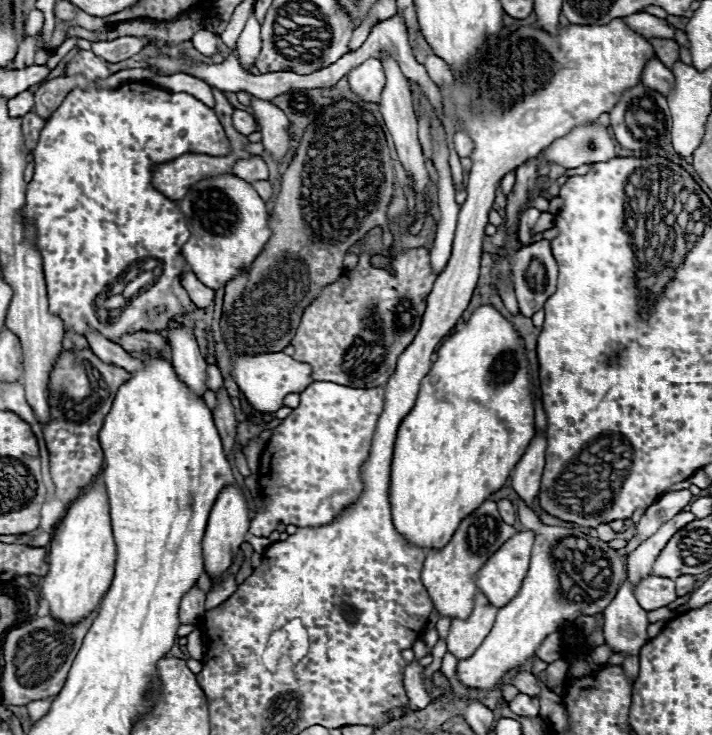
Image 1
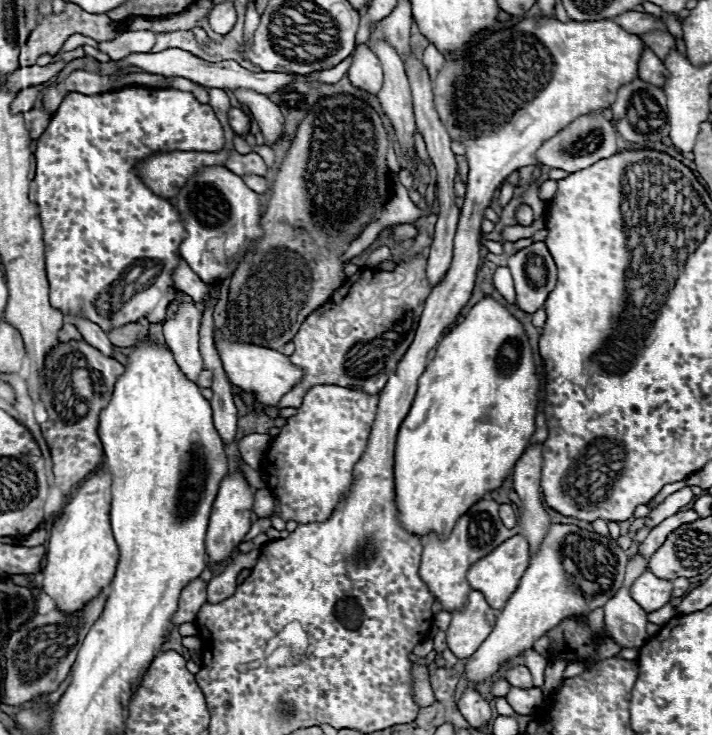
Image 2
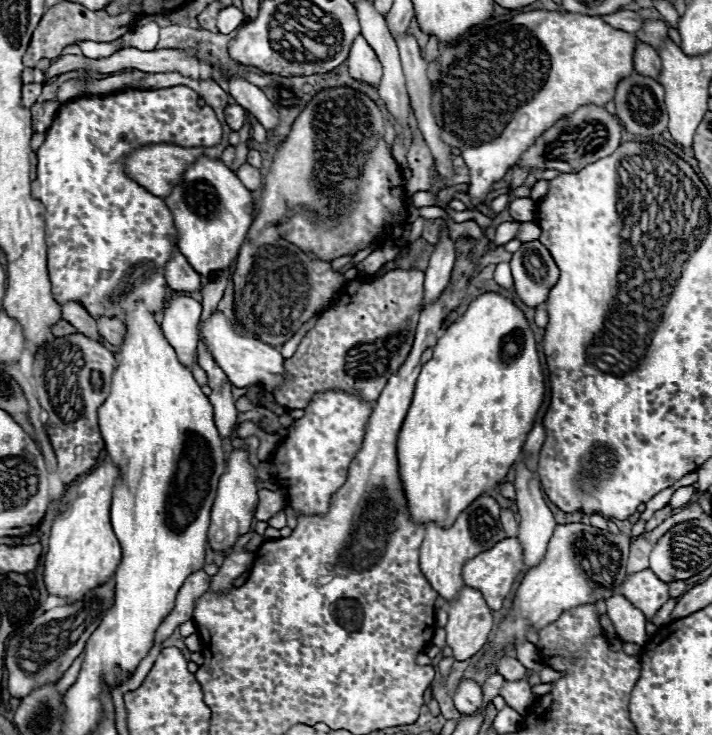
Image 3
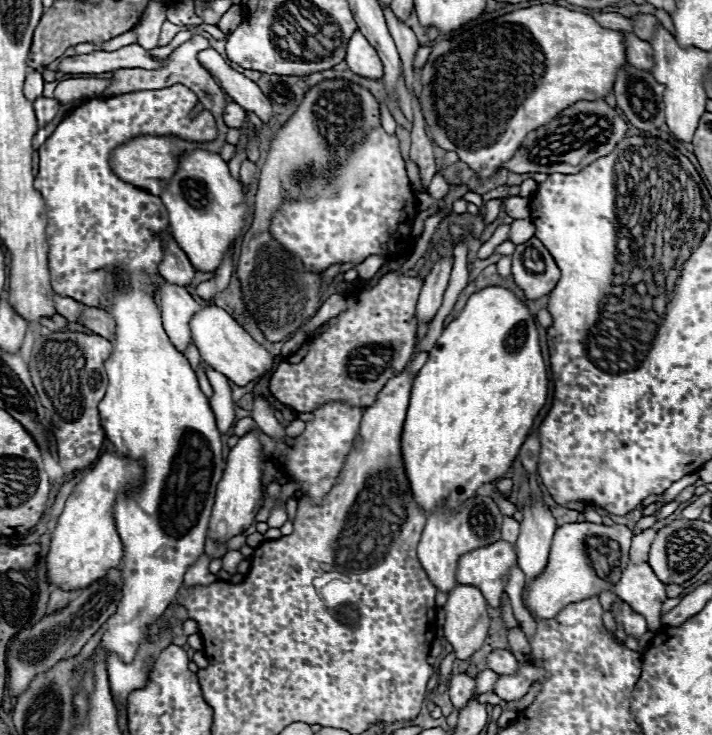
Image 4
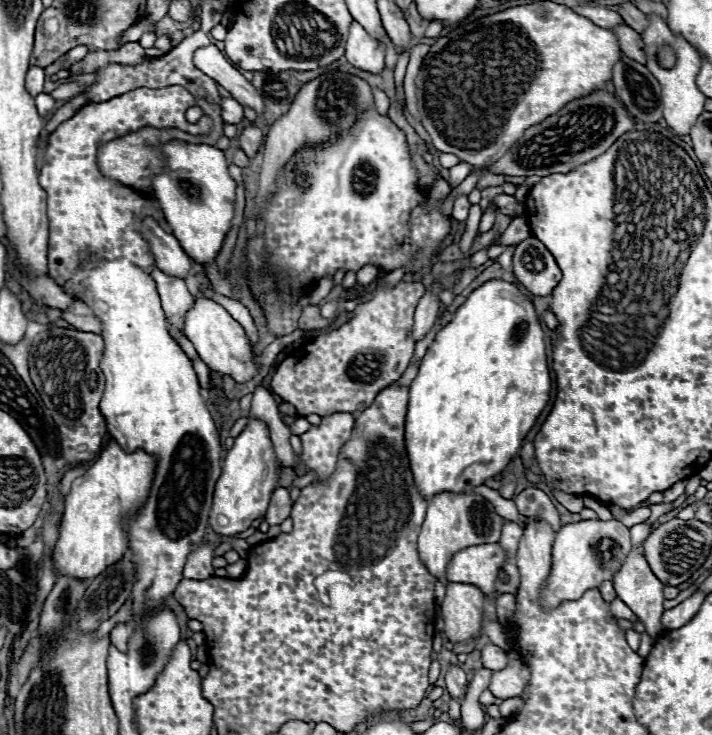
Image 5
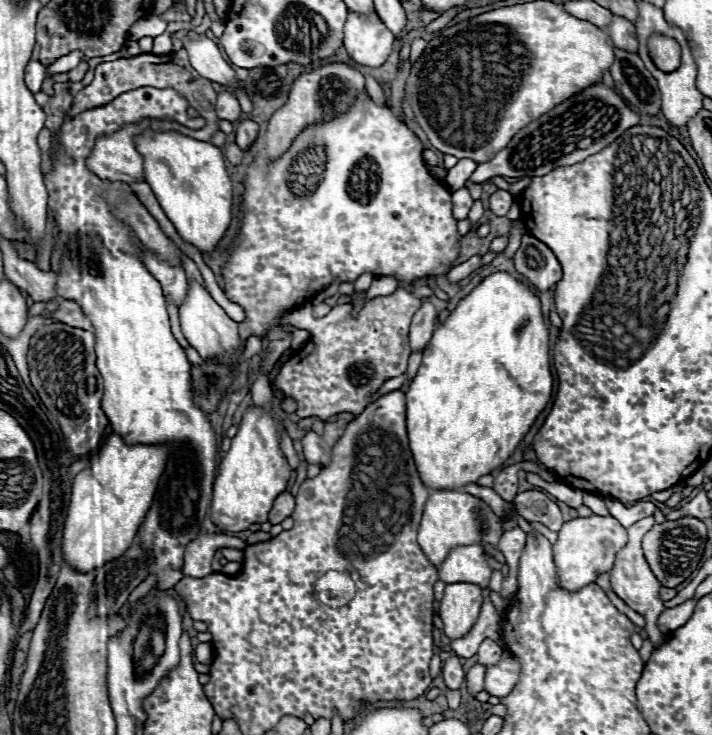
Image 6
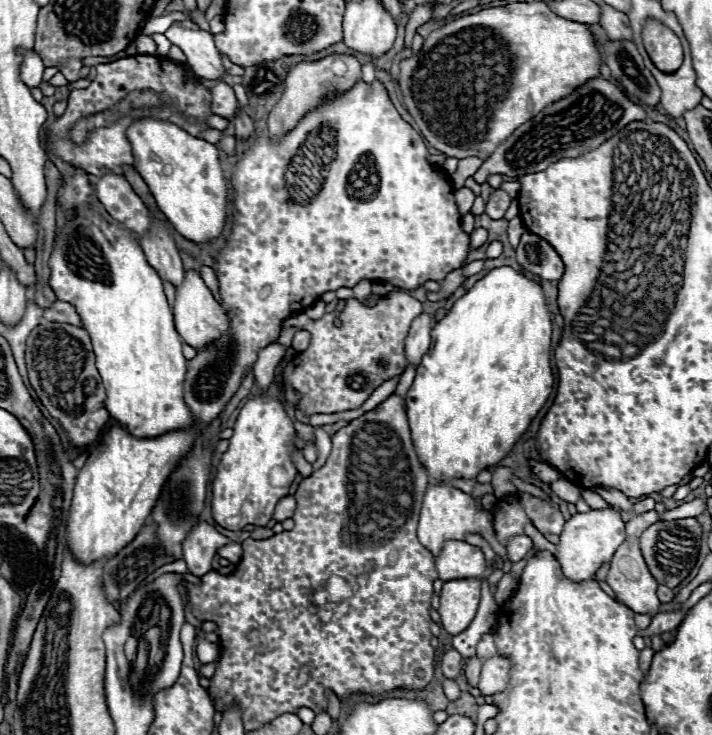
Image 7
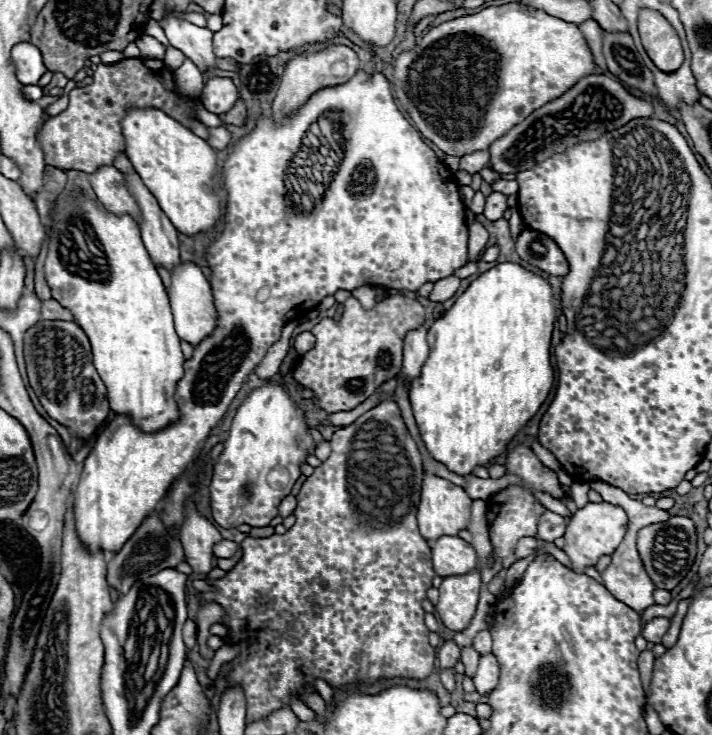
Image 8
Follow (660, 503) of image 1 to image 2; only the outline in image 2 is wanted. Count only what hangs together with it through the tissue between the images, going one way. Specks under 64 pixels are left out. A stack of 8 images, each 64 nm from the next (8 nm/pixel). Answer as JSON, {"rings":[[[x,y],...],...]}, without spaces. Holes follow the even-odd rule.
{"rings":[[[688,486],[682,488],[682,490],[678,490],[678,492],[674,492],[672,496],[668,496],[660,506],[656,506],[656,508],[648,514],[648,518],[646,518],[646,526],[650,526],[650,528],[658,526],[664,518],[674,516],[674,514],[676,514],[682,506],[686,506],[692,498],[694,498],[694,494],[692,494],[692,490],[690,490]]]}

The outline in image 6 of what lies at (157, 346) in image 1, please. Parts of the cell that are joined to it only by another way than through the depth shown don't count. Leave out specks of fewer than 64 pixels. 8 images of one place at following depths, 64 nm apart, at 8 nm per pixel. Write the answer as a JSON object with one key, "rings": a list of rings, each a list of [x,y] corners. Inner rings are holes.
{"rings":[[[62,300],[58,304],[58,310],[54,310],[48,318],[52,320],[58,320],[58,322],[64,322],[68,326],[74,326],[74,328],[84,328],[84,330],[90,330],[90,320],[82,314],[80,306],[72,300]]]}

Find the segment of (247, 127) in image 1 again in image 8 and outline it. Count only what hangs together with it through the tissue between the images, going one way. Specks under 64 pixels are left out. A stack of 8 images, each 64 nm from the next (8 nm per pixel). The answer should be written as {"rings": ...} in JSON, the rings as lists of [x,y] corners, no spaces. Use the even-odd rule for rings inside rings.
{"rings":[[[208,78],[200,96],[204,108],[214,114],[228,112],[238,98],[238,88],[230,78]]]}

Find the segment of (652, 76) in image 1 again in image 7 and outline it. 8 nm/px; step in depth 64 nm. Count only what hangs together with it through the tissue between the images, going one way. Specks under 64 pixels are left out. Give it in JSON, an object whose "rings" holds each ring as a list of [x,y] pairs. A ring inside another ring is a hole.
{"rings":[[[602,4],[602,14],[600,14],[600,26],[606,30],[610,40],[622,40],[628,38],[632,40],[632,30],[630,30],[630,22],[628,16],[624,12],[614,10],[608,4]]]}

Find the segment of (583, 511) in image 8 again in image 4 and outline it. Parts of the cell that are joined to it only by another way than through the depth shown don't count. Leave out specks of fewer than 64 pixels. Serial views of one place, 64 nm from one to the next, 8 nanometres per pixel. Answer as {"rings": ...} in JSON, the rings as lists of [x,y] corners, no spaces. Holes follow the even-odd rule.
{"rings":[[[574,522],[564,524],[556,530],[550,558],[546,564],[546,570],[532,580],[528,588],[526,604],[528,608],[542,620],[554,618],[564,606],[572,602],[580,602],[584,598],[596,596],[602,590],[614,588],[614,584],[620,580],[622,570],[628,564],[628,550],[630,550],[632,530],[628,530],[624,524],[594,524],[594,522]],[[606,542],[616,542],[618,548],[608,548]]]}

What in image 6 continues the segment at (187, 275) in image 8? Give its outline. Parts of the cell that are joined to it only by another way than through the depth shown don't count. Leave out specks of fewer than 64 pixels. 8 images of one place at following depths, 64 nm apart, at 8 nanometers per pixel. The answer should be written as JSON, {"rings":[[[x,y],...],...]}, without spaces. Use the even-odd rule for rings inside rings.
{"rings":[[[198,282],[188,284],[188,292],[184,302],[178,306],[178,314],[180,314],[180,328],[184,338],[190,342],[192,348],[198,350],[202,358],[218,358],[220,362],[228,362],[232,350],[240,346],[238,324],[226,316],[226,312],[212,300],[212,296],[202,284]]]}

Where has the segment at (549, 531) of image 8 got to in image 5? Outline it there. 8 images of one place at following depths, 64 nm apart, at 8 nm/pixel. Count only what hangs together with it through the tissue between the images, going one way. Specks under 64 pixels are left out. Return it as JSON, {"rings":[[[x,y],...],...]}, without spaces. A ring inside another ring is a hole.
{"rings":[[[526,488],[524,492],[520,492],[514,498],[518,512],[526,518],[536,518],[536,520],[544,520],[552,526],[554,532],[558,532],[562,528],[560,524],[560,516],[558,510],[554,508],[552,500],[540,490],[540,488]]]}

